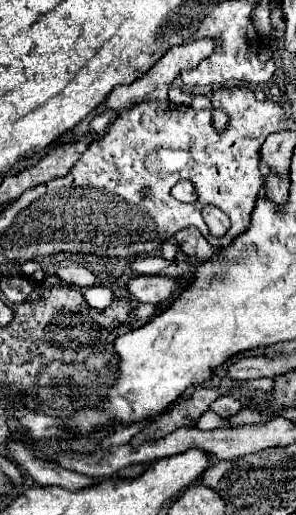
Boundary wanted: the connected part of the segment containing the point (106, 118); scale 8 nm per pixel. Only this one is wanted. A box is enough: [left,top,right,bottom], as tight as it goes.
[90,111,111,135]

